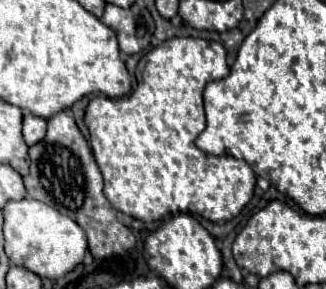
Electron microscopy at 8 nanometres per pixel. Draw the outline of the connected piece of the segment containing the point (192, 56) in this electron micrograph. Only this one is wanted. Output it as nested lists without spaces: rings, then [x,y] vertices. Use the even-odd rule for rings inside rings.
[[[174,37],[146,53],[142,79],[132,95],[118,99],[98,95],[90,99],[84,113],[84,123],[90,131],[94,159],[104,175],[104,195],[114,209],[142,221],[158,221],[166,213],[180,211],[196,213],[214,223],[230,221],[242,211],[256,185],[252,167],[244,159],[206,155],[194,145],[196,137],[206,127],[202,107],[204,85],[214,79],[224,79],[228,73],[226,49],[220,43],[194,37]]]

